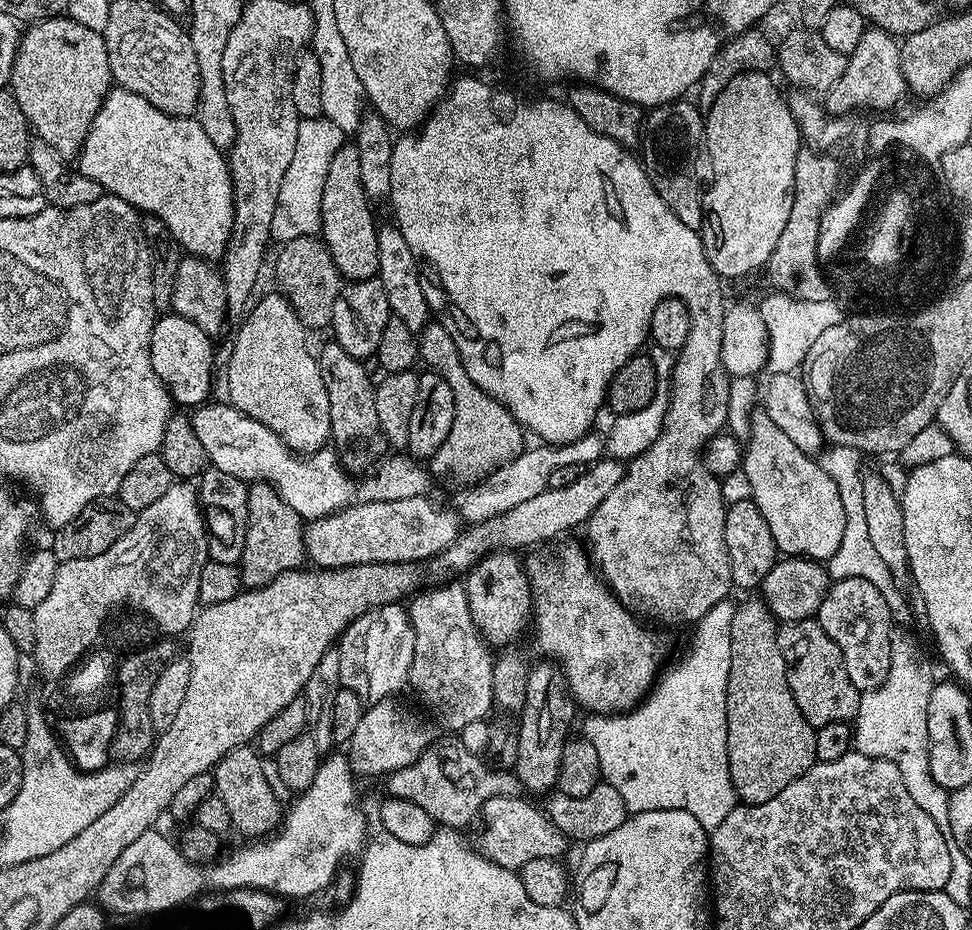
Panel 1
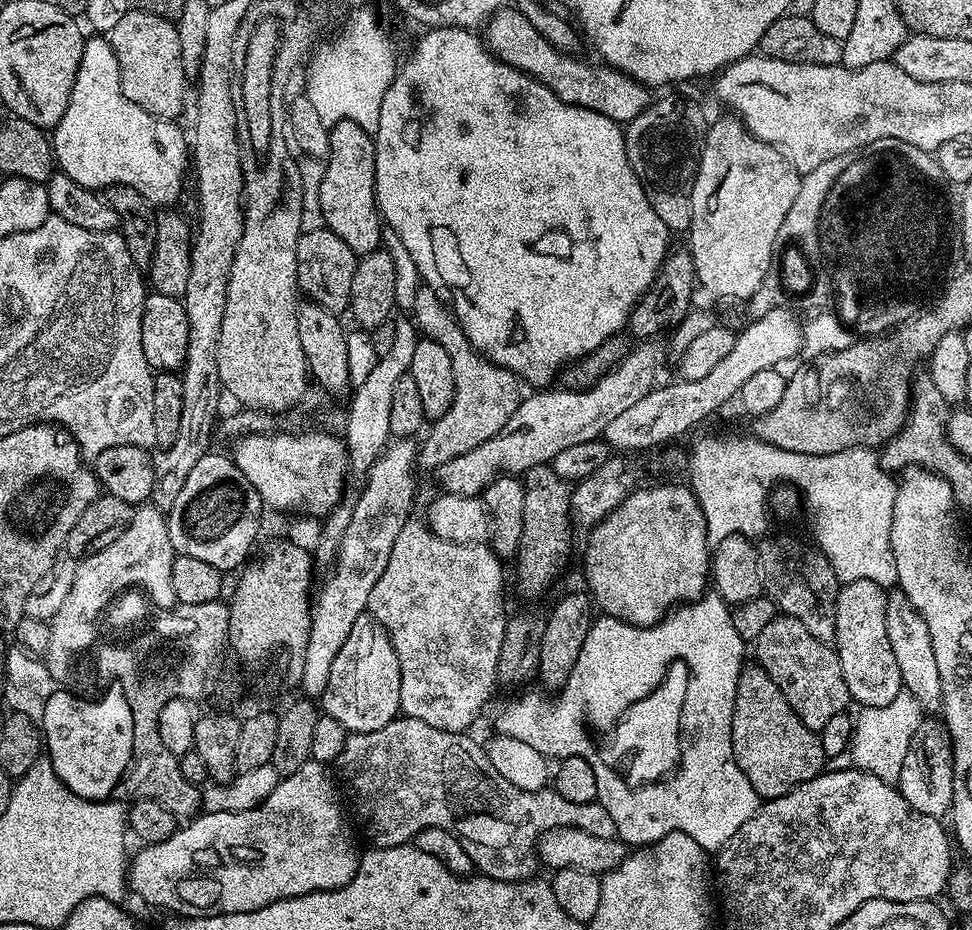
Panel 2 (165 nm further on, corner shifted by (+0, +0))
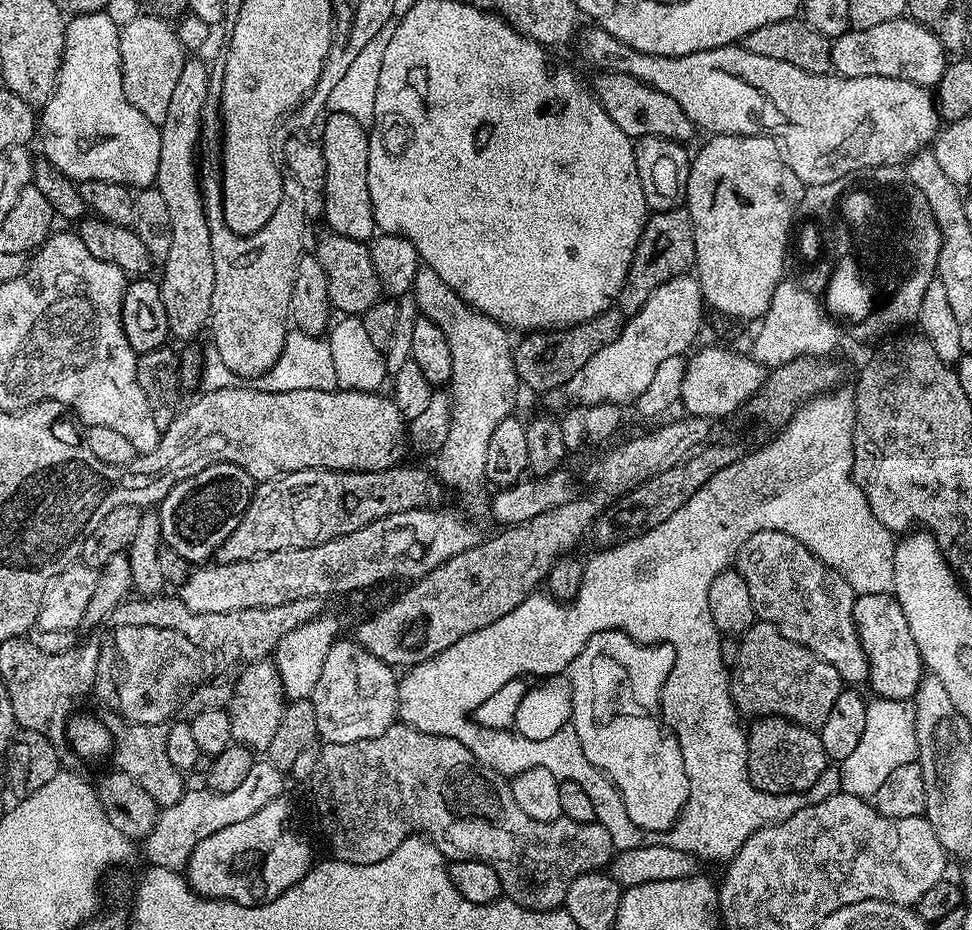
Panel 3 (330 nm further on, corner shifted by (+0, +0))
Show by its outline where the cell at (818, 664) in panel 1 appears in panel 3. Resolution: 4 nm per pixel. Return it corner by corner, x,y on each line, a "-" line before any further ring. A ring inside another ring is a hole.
757,619
739,637
738,643
736,665
733,663
730,668
737,709
760,716
782,716
804,728
820,729
842,690
838,670
818,658
818,654
806,650
806,646
786,638
786,634
765,620

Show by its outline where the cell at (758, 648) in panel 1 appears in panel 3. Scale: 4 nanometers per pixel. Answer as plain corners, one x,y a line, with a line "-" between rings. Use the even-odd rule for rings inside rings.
760,716
757,721
746,732
750,782
758,790
775,796
807,793
818,782
820,775
830,768
819,731
804,728
782,716

